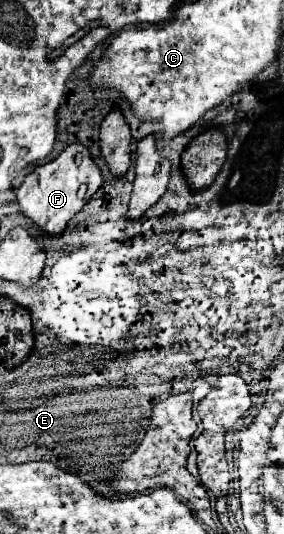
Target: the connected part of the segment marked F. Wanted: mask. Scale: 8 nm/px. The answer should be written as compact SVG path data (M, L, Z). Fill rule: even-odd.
M72 143L54 161L36 167L18 189L18 205L22 215L30 217L40 233L50 237L60 237L70 219L90 201L90 197L100 189L102 173L90 157L90 151L82 143Z

